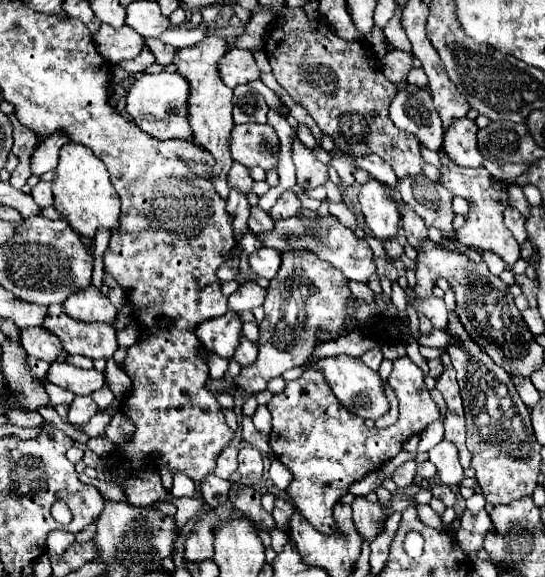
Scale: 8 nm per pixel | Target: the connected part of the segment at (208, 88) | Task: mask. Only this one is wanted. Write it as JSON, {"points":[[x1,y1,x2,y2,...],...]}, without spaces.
{"points":[[207,33,203,41,199,41,193,47,185,47,179,49,175,55,175,65,177,65,177,73,181,73,189,85,191,85,191,95,189,95,189,109,191,109,191,129,195,135,195,141,199,145,203,145,209,153,213,153,215,157,215,167,209,169,207,165,191,165,195,169,199,169,201,175,205,177,213,177,215,189,221,197,229,195,229,183,227,183,227,173,233,165,231,159,231,131,235,127,231,111,233,111,233,89,229,89,221,75,219,75,219,61,221,57,229,51,229,41,227,37,217,37,215,33]]}

